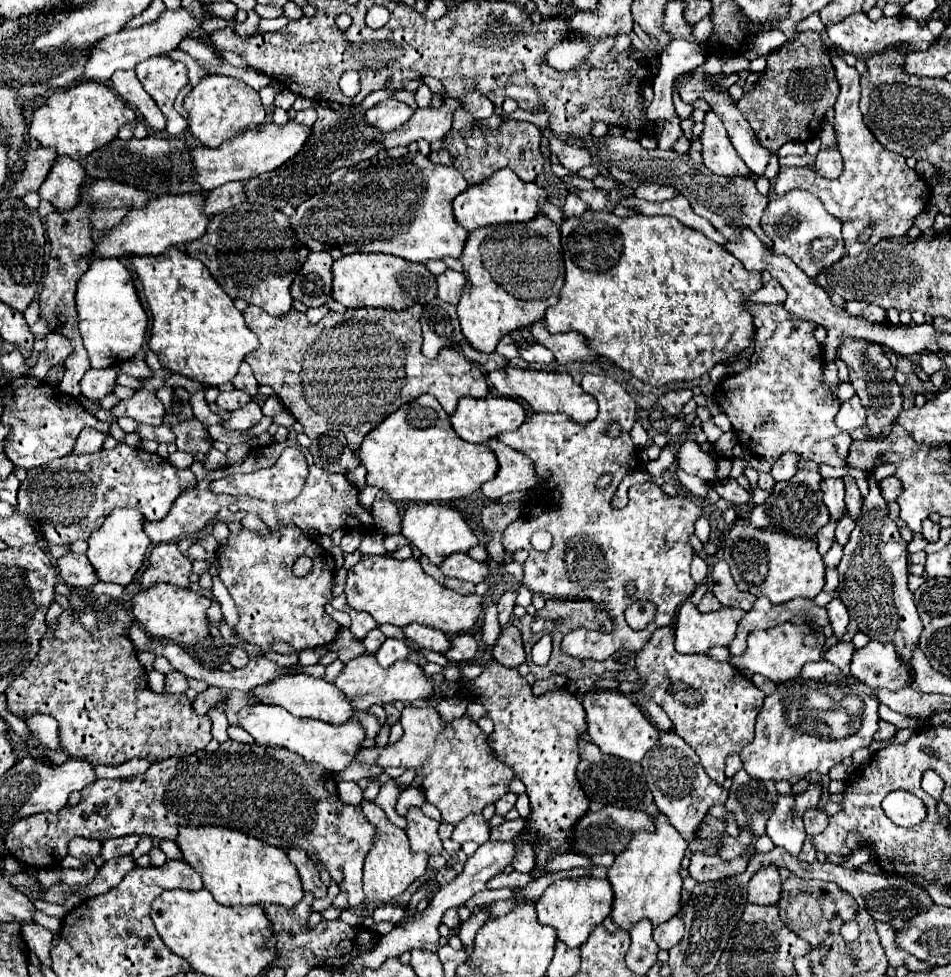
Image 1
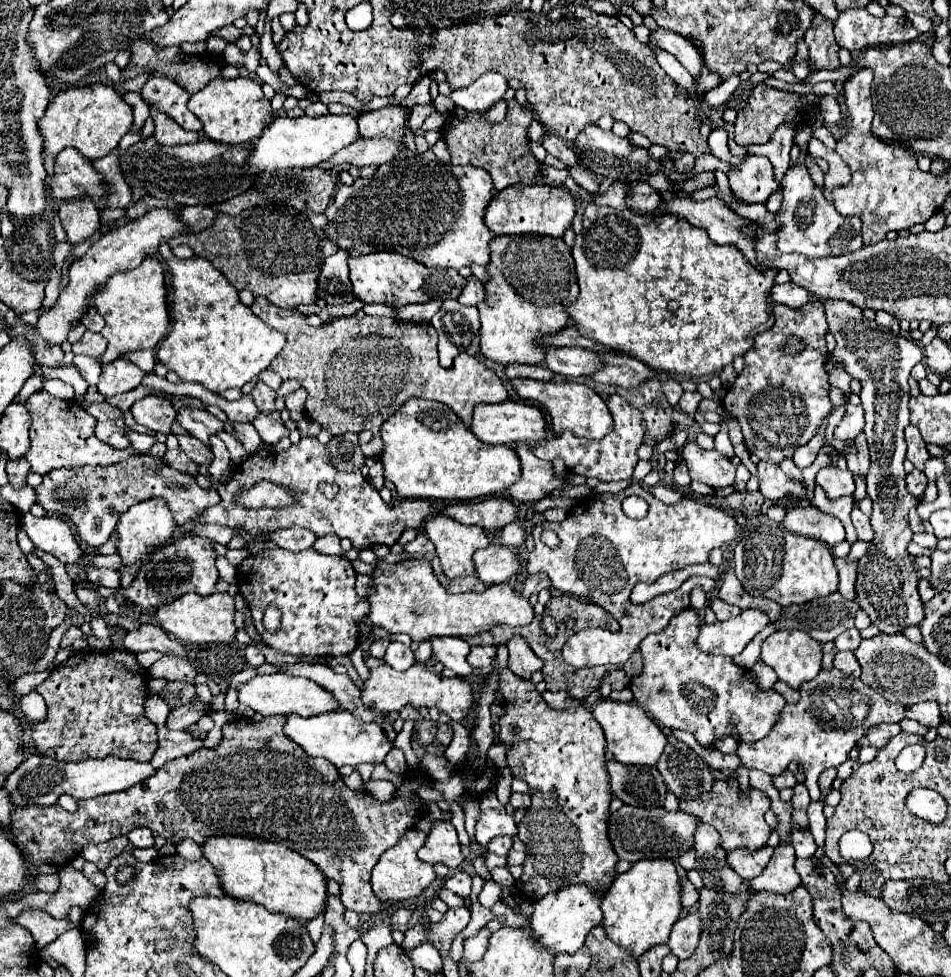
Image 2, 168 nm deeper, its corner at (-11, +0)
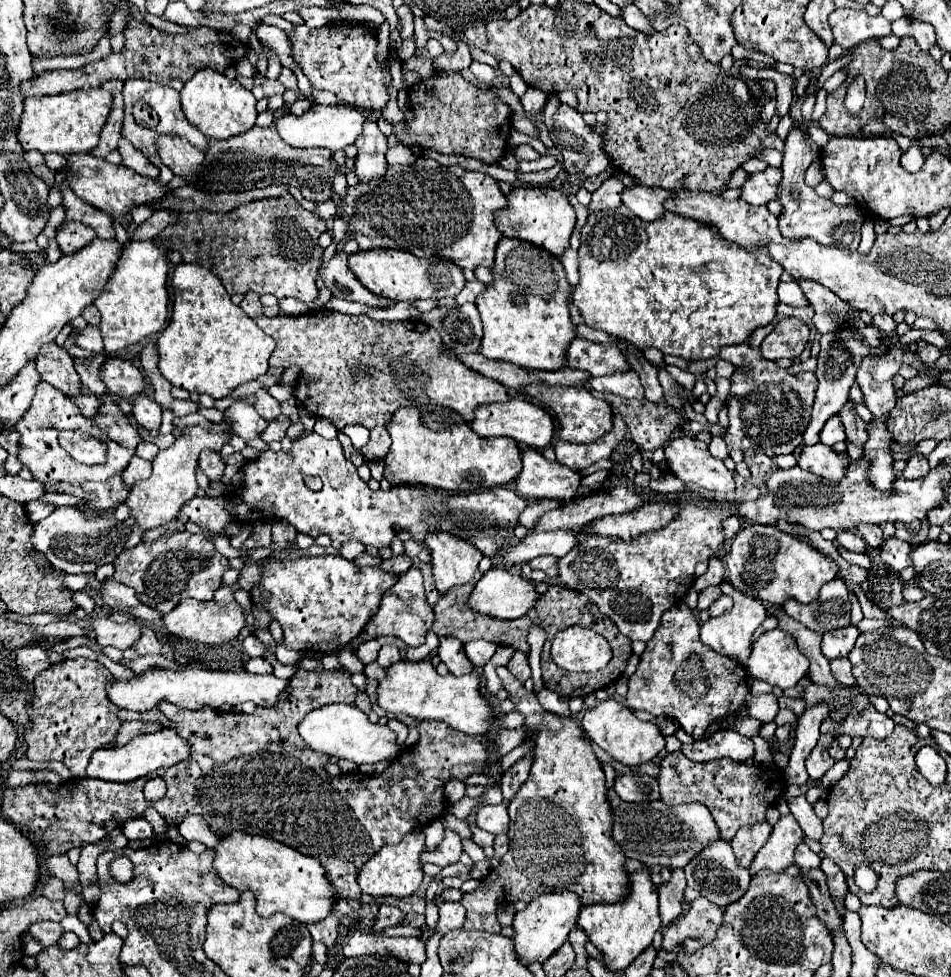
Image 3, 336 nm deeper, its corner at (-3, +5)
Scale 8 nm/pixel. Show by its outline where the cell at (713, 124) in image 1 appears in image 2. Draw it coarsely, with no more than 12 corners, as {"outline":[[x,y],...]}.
{"outline":[[747,154],[729,174],[745,204],[765,204],[781,188],[765,156]]}

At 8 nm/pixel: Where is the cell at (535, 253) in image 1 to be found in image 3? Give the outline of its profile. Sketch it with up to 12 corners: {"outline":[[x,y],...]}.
{"outline":[[501,237],[477,297],[481,353],[565,367],[575,337],[561,261]]}

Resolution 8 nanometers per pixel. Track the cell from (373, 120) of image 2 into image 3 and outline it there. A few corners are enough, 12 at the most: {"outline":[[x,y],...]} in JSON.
{"outline":[[367,117],[355,141],[355,173],[371,181],[387,171],[387,137]]}

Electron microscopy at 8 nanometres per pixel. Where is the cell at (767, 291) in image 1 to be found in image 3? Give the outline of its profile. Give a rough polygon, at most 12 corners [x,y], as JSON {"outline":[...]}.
{"outline":[[779,283],[779,301],[805,307],[809,301],[799,283]]}

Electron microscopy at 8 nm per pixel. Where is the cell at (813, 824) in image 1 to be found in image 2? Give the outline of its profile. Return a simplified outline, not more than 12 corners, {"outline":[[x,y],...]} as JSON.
{"outline":[[819,672],[775,728],[737,746],[747,768],[777,776],[841,766],[871,726],[901,722],[859,678]]}

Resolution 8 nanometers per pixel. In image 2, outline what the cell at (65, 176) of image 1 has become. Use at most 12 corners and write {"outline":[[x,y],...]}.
{"outline":[[91,198],[67,200],[59,218],[75,246],[101,226]]}

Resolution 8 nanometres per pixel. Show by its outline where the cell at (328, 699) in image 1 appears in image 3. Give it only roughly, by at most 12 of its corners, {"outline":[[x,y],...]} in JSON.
{"outline":[[147,669],[107,685],[109,699],[149,711],[253,701],[271,709],[289,681],[249,671]]}

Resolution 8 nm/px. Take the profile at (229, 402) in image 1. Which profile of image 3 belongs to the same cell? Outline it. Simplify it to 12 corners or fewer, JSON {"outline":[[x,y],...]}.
{"outline":[[235,401],[225,409],[233,433],[245,441],[267,427],[255,407]]}

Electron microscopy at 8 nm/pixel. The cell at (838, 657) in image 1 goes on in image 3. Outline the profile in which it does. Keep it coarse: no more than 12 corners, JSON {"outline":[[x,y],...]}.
{"outline":[[847,657],[831,659],[833,677],[843,685],[855,685]]}

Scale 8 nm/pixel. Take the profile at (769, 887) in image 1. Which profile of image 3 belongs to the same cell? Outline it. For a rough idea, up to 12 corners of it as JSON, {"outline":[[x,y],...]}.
{"outline":[[793,815],[773,827],[749,873],[783,873],[803,831]]}

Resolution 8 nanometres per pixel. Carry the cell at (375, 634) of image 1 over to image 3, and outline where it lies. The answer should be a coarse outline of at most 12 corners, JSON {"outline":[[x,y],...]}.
{"outline":[[365,641],[357,649],[357,657],[363,663],[377,659],[379,643]]}

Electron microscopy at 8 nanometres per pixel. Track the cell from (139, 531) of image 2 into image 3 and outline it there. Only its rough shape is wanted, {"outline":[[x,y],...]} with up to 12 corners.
{"outline":[[227,421],[187,427],[125,499],[141,529],[167,525],[191,499],[197,459],[229,441]]}

